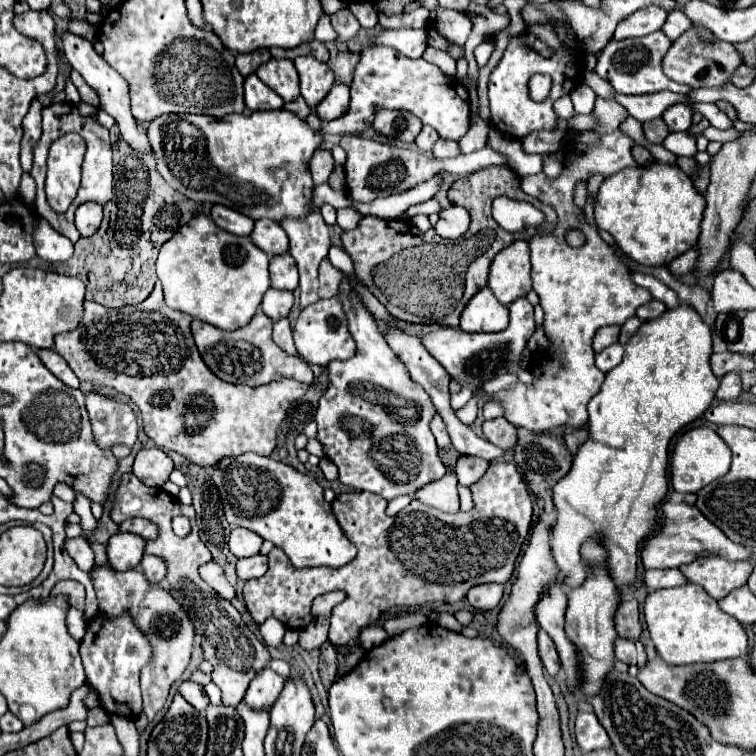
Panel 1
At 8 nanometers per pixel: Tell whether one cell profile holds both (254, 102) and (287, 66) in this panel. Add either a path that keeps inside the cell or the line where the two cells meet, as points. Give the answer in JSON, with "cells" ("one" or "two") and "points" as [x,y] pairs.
{"cells":"two","points":[[256,73],[261,82],[264,82],[273,92],[276,92],[283,98],[284,103]]}

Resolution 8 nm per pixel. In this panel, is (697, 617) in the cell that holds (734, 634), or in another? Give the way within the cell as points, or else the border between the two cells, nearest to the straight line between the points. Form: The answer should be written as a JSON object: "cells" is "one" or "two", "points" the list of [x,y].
{"cells":"one","points":[[710,635]]}

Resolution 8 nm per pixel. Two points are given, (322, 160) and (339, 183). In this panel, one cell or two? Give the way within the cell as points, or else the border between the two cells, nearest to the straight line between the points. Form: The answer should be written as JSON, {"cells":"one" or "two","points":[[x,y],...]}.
{"cells":"two","points":[[328,183],[330,175],[333,173],[334,166]]}

